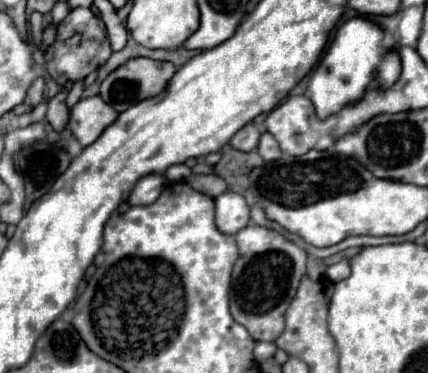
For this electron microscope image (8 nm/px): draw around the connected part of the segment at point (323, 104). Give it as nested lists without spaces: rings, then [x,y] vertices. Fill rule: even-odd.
[[[363,16],[349,18],[337,28],[331,46],[327,48],[327,52],[323,54],[307,82],[305,96],[313,102],[315,116],[323,120],[327,116],[333,116],[335,112],[341,112],[345,106],[359,102],[365,96],[365,90],[371,82],[377,82],[379,88],[391,88],[391,84],[399,80],[399,52],[395,48],[381,48],[381,40],[383,28]]]

